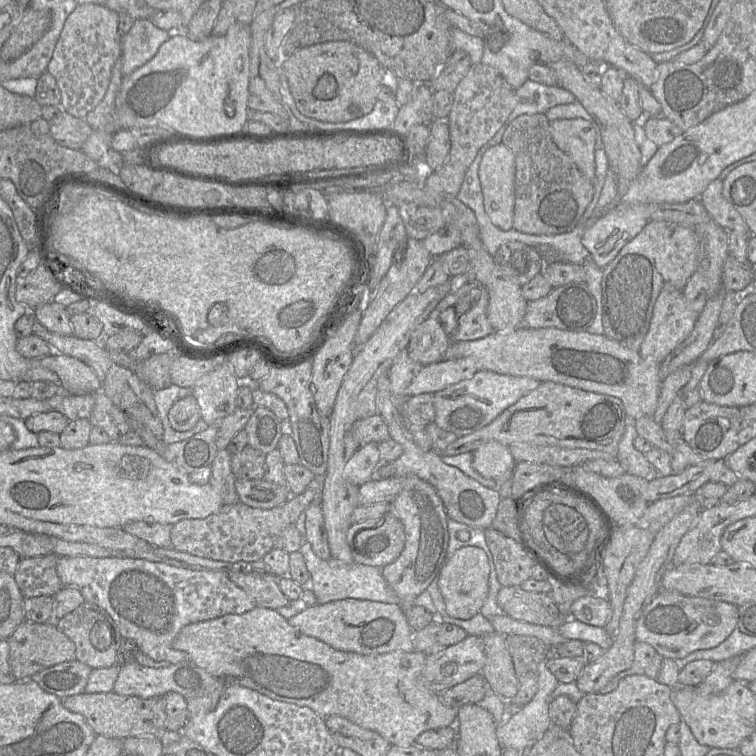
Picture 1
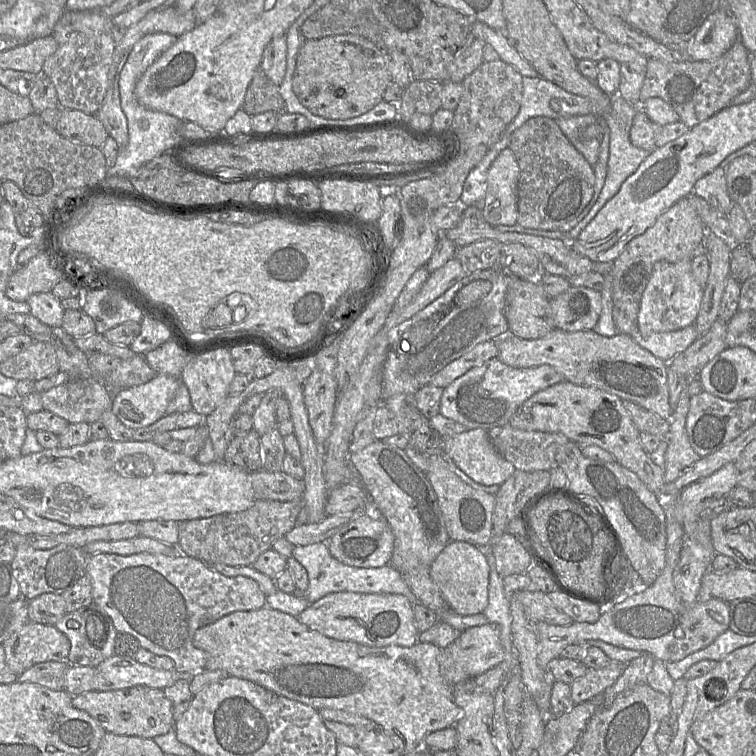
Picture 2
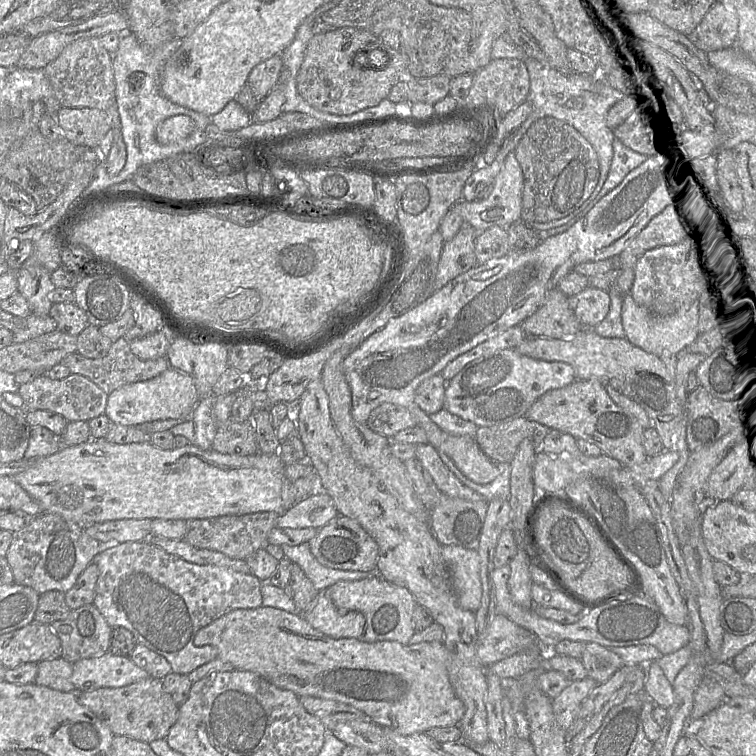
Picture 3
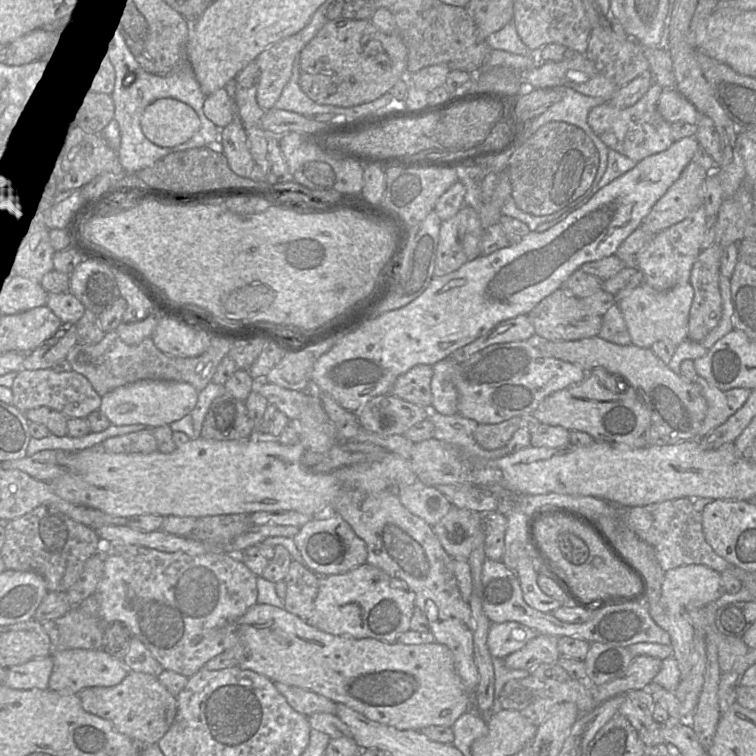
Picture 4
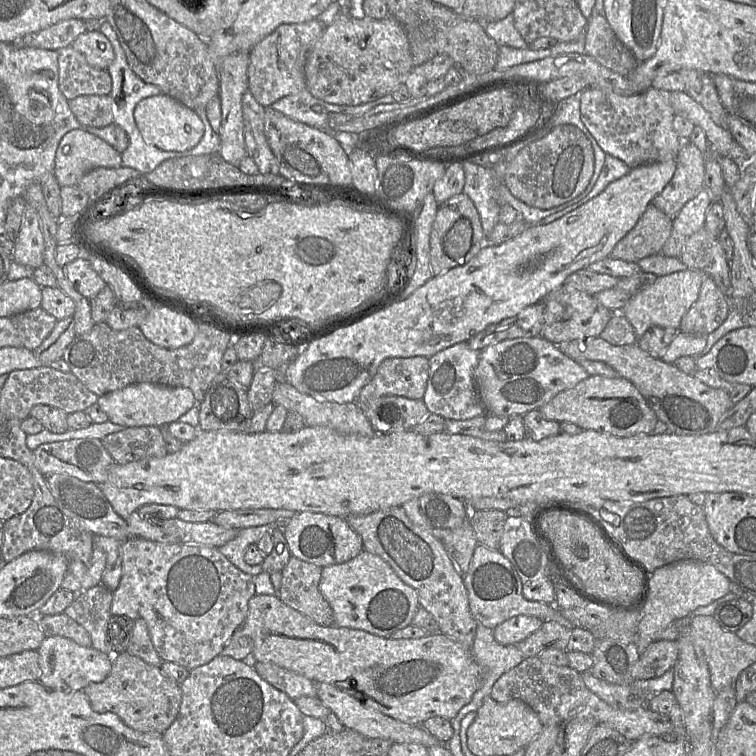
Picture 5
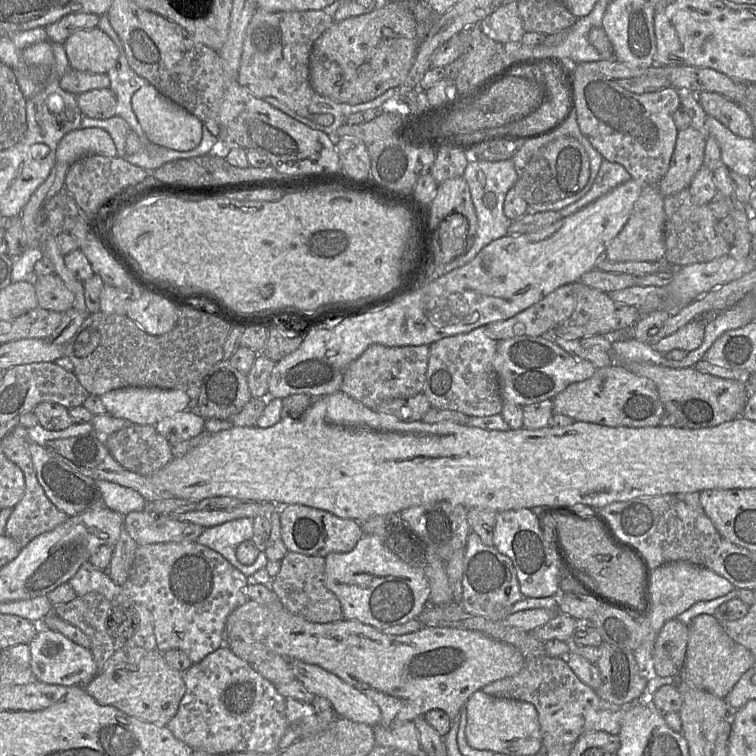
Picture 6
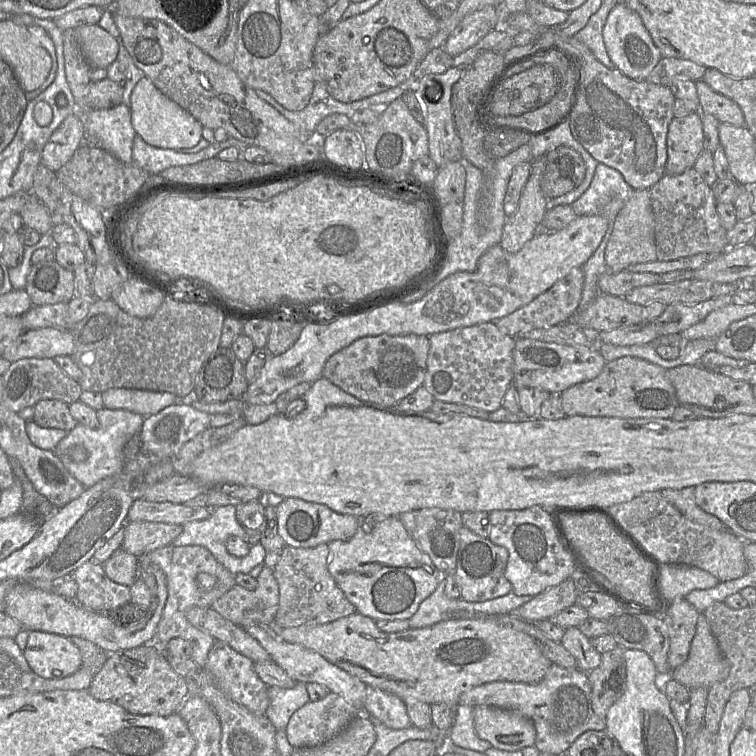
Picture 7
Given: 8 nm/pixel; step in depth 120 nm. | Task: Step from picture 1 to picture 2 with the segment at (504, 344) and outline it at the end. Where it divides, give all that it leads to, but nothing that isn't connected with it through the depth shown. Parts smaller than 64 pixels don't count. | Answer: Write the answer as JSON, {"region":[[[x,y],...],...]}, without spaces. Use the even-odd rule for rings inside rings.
{"region":[[[554,329],[546,336],[538,339],[522,339],[507,333],[495,341],[498,349],[497,358],[507,366],[531,368],[549,365],[558,371],[565,381],[579,386],[598,388],[618,396],[621,400],[632,401],[663,419],[671,419],[674,410],[669,404],[667,363],[642,348],[629,335],[617,334],[612,337],[604,337],[593,330],[566,332]]]}

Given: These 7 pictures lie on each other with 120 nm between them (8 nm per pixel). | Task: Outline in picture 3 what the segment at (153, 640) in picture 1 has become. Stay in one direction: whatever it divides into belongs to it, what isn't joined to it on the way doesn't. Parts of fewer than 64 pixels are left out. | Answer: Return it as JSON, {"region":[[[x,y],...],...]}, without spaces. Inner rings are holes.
{"region":[[[149,540],[123,542],[105,548],[95,556],[93,562],[99,568],[99,577],[95,589],[95,598],[93,601],[93,605],[99,610],[99,612],[103,615],[107,623],[112,628],[124,627],[128,629],[135,636],[135,639],[137,640],[138,644],[142,644],[149,648],[150,650],[163,656],[170,663],[172,672],[176,674],[189,675],[198,667],[217,657],[218,652],[214,646],[211,645],[204,645],[201,647],[194,646],[193,644],[194,637],[201,628],[207,626],[216,619],[222,617],[223,615],[226,615],[227,613],[233,610],[258,608],[262,606],[261,585],[263,582],[252,573],[242,573],[234,571],[230,568],[216,565],[198,565],[192,562],[188,562],[176,555],[166,552],[164,549],[156,546]]]}

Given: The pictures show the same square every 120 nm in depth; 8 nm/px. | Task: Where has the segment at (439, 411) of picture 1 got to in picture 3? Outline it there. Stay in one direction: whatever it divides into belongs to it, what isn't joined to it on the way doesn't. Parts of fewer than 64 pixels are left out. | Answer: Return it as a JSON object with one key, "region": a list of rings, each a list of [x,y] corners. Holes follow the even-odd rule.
{"region":[[[516,349],[493,352],[468,363],[457,375],[446,382],[443,408],[477,427],[499,425],[525,416],[533,403],[548,391],[563,388],[576,380],[572,366],[564,362],[537,360],[520,354]]]}

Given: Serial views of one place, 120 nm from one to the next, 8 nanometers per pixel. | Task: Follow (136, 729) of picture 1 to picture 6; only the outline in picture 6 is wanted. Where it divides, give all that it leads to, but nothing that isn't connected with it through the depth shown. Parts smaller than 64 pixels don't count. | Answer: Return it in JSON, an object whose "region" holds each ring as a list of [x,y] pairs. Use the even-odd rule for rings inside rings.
{"region":[[[132,644],[117,646],[104,668],[84,687],[102,706],[113,706],[144,722],[166,726],[177,713],[186,692],[183,673],[171,668],[156,650],[146,650]]]}

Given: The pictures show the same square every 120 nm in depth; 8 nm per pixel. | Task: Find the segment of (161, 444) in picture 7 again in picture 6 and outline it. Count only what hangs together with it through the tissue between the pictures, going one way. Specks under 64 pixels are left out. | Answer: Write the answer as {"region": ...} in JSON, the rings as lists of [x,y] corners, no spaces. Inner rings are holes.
{"region":[[[184,410],[155,424],[156,430],[171,442],[189,440],[205,429],[205,419],[197,411]]]}

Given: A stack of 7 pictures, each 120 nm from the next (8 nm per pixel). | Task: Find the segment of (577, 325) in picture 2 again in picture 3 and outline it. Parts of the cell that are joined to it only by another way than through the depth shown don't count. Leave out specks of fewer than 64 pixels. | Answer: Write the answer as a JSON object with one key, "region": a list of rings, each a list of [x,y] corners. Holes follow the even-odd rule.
{"region":[[[588,286],[568,298],[569,306],[584,329],[593,329],[607,316],[610,296],[606,291]]]}

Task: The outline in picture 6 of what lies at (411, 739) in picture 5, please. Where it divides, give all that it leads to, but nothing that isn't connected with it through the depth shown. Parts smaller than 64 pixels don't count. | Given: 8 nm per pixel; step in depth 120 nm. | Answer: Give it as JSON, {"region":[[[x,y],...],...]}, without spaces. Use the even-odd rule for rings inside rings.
{"region":[[[296,659],[289,662],[298,681],[316,696],[322,696],[331,702],[336,717],[371,727],[381,723],[379,706],[355,687],[318,665]]]}

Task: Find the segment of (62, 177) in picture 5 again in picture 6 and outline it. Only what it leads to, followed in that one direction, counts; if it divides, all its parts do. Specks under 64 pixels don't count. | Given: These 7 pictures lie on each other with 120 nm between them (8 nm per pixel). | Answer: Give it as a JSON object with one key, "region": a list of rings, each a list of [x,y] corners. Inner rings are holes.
{"region":[[[101,128],[76,129],[68,132],[59,141],[56,161],[73,164],[87,155],[116,157],[117,150],[110,135]]]}

